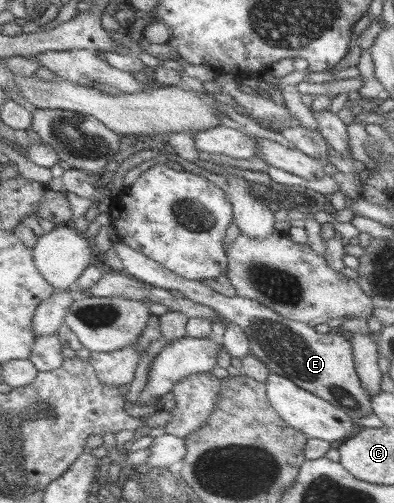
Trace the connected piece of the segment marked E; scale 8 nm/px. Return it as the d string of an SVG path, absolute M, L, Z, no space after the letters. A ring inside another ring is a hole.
M119 241L114 243L113 249L115 250L115 255L121 261L121 271L124 274L157 289L179 291L181 297L212 309L223 323L229 322L241 327L247 341L249 341L250 354L259 359L259 361L262 361L263 365L271 373L290 379L297 387L301 387L305 391L319 396L319 399L327 400L329 403L334 404L335 407L342 408L353 421L357 421L361 416L365 417L365 415L372 413L371 397L361 387L359 378L354 370L351 341L349 342L347 339L343 339L340 334L333 334L328 331L328 333L322 335L321 333L315 332L313 327L309 327L307 324L285 319L277 315L274 311L271 311L271 309L261 305L259 302L253 301L253 299L224 296L215 293L215 291L210 290L203 282L183 279L175 275L172 271L160 266L156 261L145 257L145 255L138 251L133 251L130 247L123 245Z

